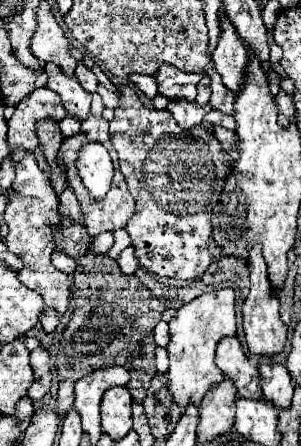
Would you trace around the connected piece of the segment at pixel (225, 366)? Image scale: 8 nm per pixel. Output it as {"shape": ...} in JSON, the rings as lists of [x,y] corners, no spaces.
{"shape":[[[235,336],[223,338],[219,342],[215,362],[219,370],[225,374],[225,378],[229,378],[237,388],[237,398],[251,398],[251,400],[261,398],[259,370],[249,362],[249,358],[243,352],[243,346]]]}

